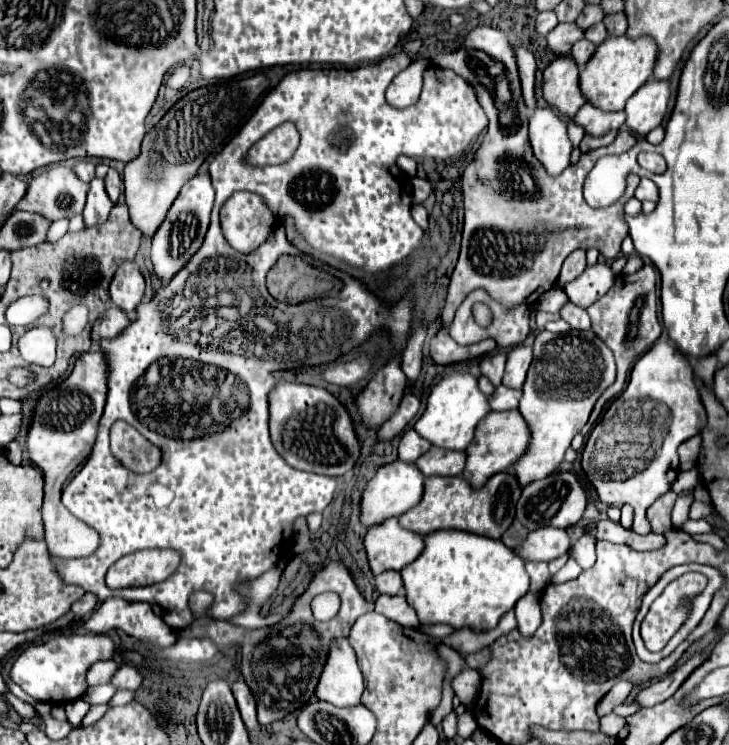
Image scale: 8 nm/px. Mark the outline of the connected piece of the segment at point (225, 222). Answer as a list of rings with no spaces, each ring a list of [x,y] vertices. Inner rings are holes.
[[[235,192],[221,208],[223,236],[241,254],[259,248],[273,232],[275,222],[275,214],[251,192]]]

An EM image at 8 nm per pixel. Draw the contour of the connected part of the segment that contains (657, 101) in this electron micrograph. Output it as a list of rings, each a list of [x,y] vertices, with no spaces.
[[[651,78],[647,84],[643,84],[643,88],[639,88],[639,92],[635,92],[635,96],[631,96],[631,100],[627,100],[625,126],[635,132],[635,136],[645,138],[653,128],[663,122],[669,96],[669,82],[659,82]]]

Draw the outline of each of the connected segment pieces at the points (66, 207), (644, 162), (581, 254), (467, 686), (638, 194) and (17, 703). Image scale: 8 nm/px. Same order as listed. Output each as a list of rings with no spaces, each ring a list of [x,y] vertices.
[[[53,164],[53,166],[49,166],[49,170],[41,172],[39,176],[35,176],[31,180],[25,198],[17,206],[19,206],[19,210],[41,214],[49,222],[55,222],[55,220],[61,220],[61,218],[73,218],[73,216],[83,212],[87,190],[89,190],[89,184],[81,182],[69,166]]]
[[[641,152],[637,156],[637,162],[641,168],[649,170],[649,172],[655,172],[655,174],[661,174],[665,172],[665,158],[659,156],[659,154],[649,154],[649,152]]]
[[[575,250],[571,252],[565,262],[563,262],[563,268],[561,268],[561,274],[559,274],[559,282],[557,286],[565,286],[569,280],[575,280],[583,270],[585,270],[585,250]]]
[[[463,670],[455,680],[453,680],[453,690],[455,690],[455,696],[461,700],[461,704],[465,704],[467,708],[473,706],[473,700],[479,692],[479,686],[481,686],[481,676],[477,670]]]
[[[641,178],[641,184],[637,186],[635,190],[635,198],[637,200],[651,200],[651,202],[657,202],[659,194],[657,194],[657,186],[649,180],[649,178]]]
[[[8,693],[5,696],[7,703],[10,704],[23,719],[32,719],[36,712],[32,705],[22,701],[21,699],[14,696],[12,693]]]

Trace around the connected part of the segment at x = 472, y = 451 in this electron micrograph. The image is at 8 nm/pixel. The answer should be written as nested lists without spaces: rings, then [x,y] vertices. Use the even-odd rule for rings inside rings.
[[[507,410],[507,412],[491,412],[483,424],[479,424],[479,432],[475,432],[475,440],[469,444],[465,450],[467,462],[463,470],[463,478],[473,486],[479,488],[483,486],[495,472],[503,472],[511,468],[515,460],[527,450],[529,444],[529,428],[521,416],[519,410]]]

